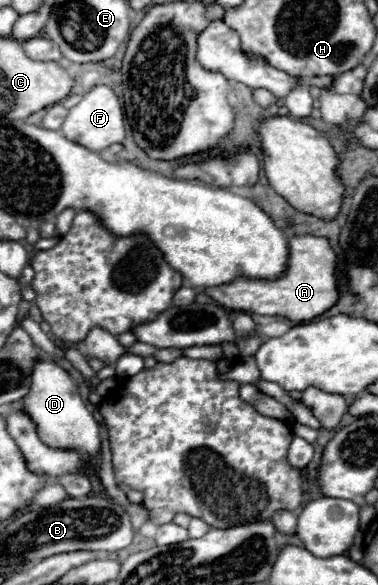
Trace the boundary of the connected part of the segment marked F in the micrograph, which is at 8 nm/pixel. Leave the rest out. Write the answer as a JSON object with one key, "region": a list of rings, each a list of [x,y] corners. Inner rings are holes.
{"region":[[[94,86],[90,92],[86,92],[84,98],[74,108],[68,110],[68,116],[62,126],[62,134],[68,140],[82,144],[94,152],[100,152],[116,142],[122,142],[124,140],[124,112],[114,90],[108,86]]]}

